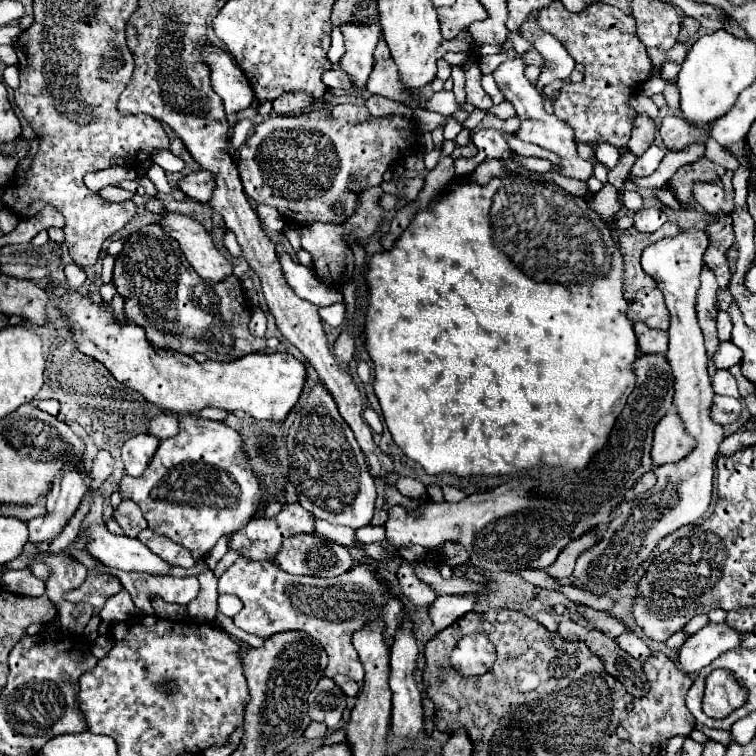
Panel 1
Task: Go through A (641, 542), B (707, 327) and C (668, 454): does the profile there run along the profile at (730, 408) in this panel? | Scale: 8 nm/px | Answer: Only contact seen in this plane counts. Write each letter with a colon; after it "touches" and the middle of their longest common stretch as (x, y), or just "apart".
A: touches (710, 414)
B: apart
C: apart

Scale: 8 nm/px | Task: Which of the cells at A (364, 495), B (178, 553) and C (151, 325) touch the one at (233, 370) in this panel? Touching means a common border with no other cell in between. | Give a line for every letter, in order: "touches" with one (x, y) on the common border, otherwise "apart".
A: touches (298, 398)
B: apart
C: touches (152, 342)

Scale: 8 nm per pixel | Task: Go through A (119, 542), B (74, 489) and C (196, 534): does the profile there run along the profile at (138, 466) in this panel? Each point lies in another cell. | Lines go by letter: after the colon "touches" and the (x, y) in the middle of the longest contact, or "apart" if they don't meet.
A: apart
B: apart
C: touches (147, 465)

